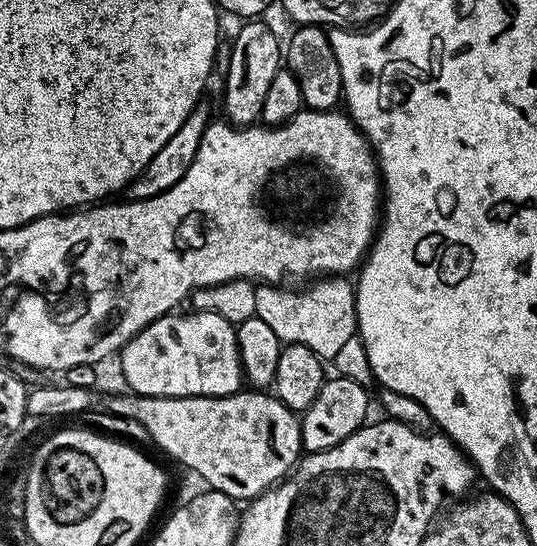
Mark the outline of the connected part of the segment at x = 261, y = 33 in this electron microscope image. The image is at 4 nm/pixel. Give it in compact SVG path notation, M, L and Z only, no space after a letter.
M247 21L243 28L235 35L235 40L231 43L231 56L227 59L227 80L223 87L223 107L227 110L226 118L234 126L242 129L250 127L260 122L265 105L265 96L269 93L269 84L273 82L273 77L281 70L281 39L275 36L275 31L263 21Z

